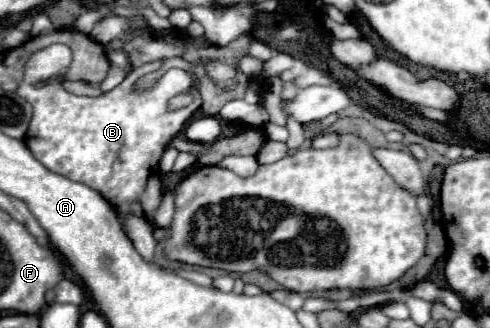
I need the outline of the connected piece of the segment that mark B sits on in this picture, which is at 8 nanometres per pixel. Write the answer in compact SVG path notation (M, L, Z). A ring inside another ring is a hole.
M53 44L29 60L23 84L17 88L19 96L33 106L33 118L23 138L27 148L49 170L97 190L121 218L143 218L155 230L157 226L153 222L153 214L163 198L159 160L171 138L183 130L185 122L197 108L169 108L171 94L179 94L179 90L169 84L169 72L165 72L151 90L135 90L139 78L159 70L159 60L135 68L119 86L99 98L75 96L69 94L59 82L48 82L54 75L63 76L70 63L71 50L65 44ZM44 81L45 86L37 86L36 83Z

